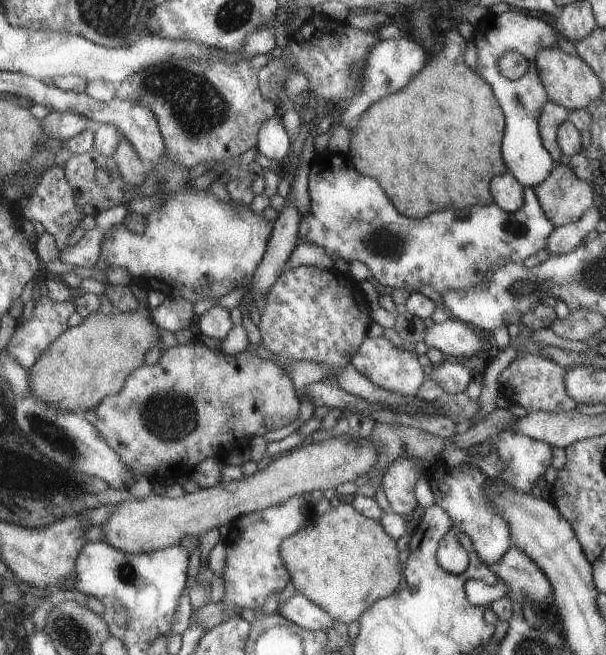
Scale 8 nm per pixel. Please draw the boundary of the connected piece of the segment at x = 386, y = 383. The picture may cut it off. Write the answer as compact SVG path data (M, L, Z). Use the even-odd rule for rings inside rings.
M382 336L365 338L365 341L360 343L356 355L351 358L351 364L358 374L368 379L374 386L401 397L413 397L415 390L427 379L423 376L415 354L415 351L407 352L401 347L392 346Z

